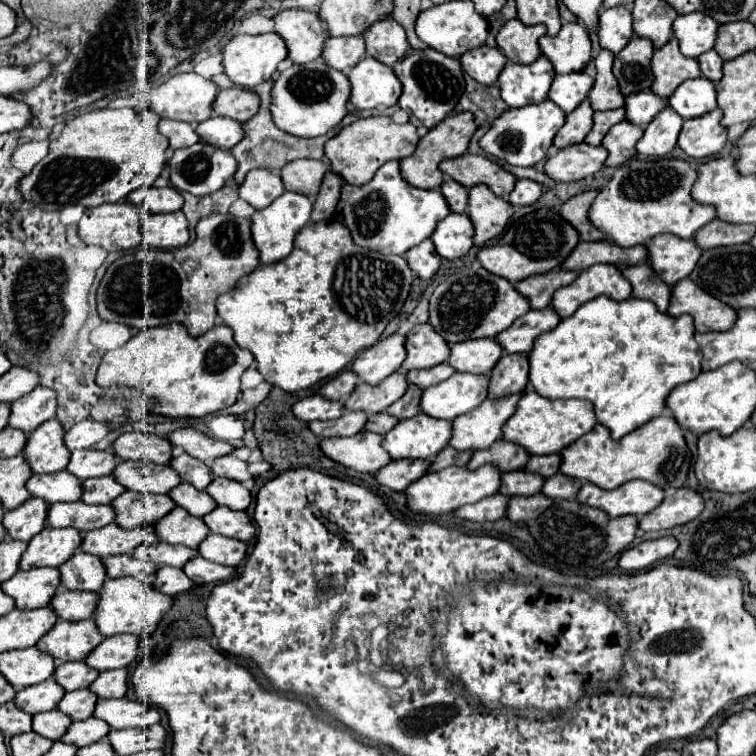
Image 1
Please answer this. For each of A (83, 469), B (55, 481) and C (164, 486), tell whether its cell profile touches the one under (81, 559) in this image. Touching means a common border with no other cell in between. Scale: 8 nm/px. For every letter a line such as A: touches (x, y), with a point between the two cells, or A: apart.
A: apart
B: apart
C: apart

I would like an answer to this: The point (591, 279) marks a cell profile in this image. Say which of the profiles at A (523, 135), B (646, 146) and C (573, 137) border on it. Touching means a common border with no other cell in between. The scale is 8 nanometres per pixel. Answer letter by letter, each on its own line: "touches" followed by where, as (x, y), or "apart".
A: apart
B: apart
C: apart

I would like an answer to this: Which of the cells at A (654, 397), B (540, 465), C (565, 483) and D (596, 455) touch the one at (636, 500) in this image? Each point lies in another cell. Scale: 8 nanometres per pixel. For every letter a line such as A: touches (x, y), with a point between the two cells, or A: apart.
A: apart
B: apart
C: touches (579, 489)
D: touches (623, 483)

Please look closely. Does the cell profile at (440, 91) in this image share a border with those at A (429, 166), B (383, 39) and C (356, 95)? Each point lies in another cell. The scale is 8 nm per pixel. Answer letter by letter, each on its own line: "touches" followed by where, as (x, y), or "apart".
A: touches (440, 120)
B: touches (401, 57)
C: touches (399, 82)

